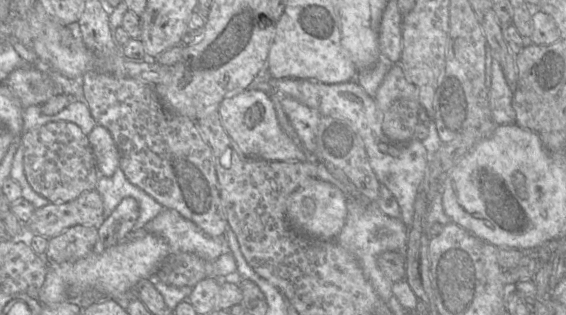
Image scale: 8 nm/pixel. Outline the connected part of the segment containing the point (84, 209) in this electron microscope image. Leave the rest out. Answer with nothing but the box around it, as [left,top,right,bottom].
[24,189,105,239]

